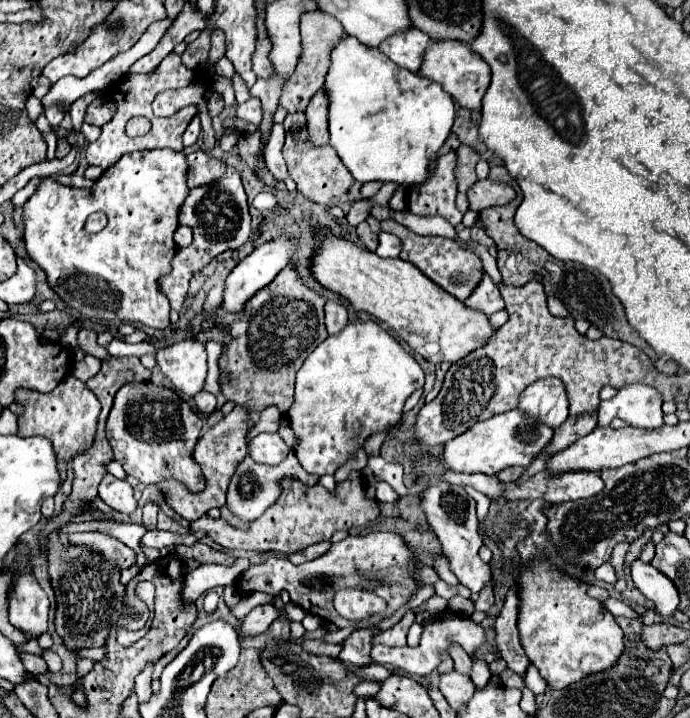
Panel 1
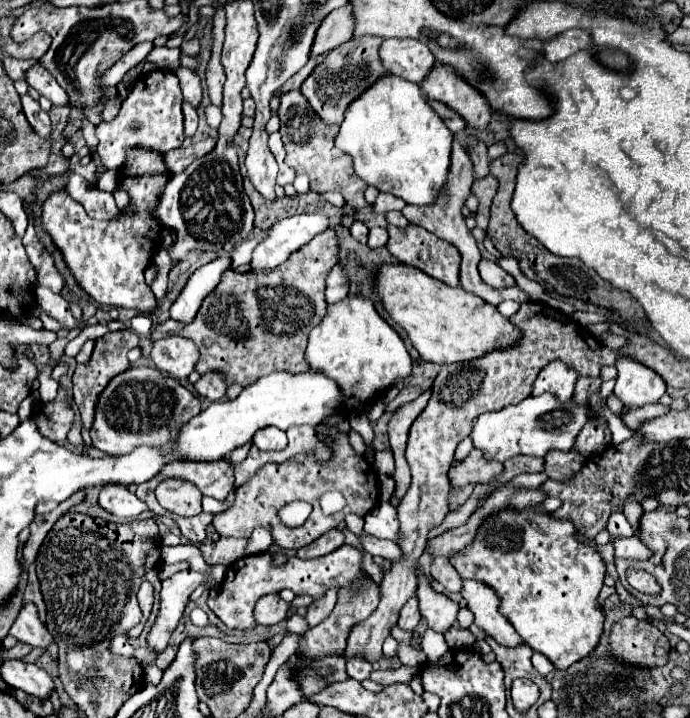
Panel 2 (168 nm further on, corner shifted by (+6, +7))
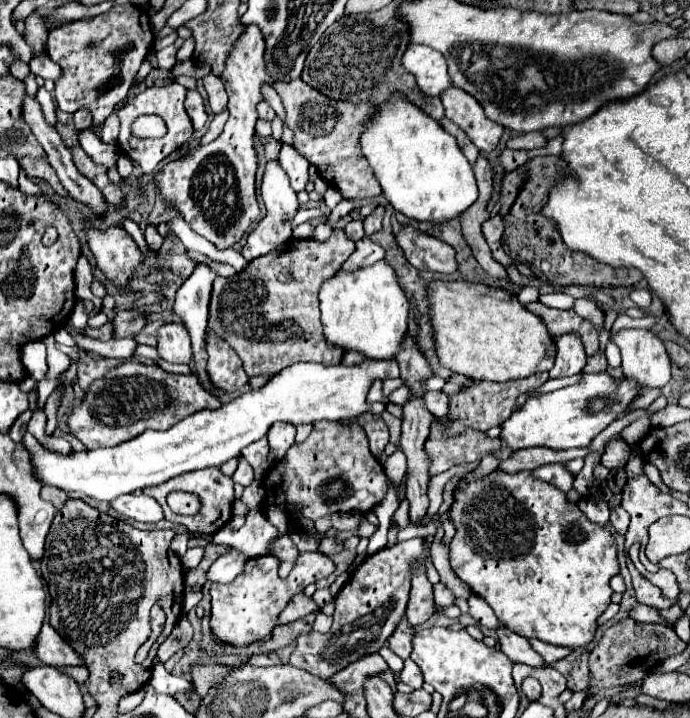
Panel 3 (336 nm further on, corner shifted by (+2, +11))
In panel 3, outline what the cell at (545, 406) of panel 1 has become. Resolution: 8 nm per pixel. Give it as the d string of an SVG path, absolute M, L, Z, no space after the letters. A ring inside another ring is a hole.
M562 335L556 339L556 359L554 367L548 371L550 379L556 377L570 377L582 371L586 365L586 353L582 343L574 335Z

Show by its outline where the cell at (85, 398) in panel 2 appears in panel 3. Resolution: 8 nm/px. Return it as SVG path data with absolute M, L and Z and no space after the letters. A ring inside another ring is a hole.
M128 309L118 311L116 317L112 319L112 325L114 325L114 339L122 339L122 337L136 337L146 325L146 321L142 319L140 309Z

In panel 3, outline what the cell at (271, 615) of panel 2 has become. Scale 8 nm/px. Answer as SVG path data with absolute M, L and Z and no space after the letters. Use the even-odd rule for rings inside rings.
M298 593L298 595L294 595L294 597L288 601L288 605L284 607L284 611L278 615L278 625L292 623L292 621L296 621L296 619L300 619L300 617L316 611L316 609L318 609L318 607L316 607L316 603L312 601L312 597L306 597L304 593Z

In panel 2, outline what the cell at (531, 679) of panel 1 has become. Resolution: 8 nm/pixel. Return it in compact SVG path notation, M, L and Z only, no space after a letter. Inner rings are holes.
M534 651L534 655L532 655L532 665L534 665L534 669L536 669L538 673L542 673L544 677L546 677L550 671L554 671L552 661L550 661L548 657L544 657L542 653L538 653L538 651Z

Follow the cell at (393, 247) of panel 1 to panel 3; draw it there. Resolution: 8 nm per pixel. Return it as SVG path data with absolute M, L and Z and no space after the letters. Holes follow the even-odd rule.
M378 205L378 207L376 207L376 209L374 209L366 219L364 219L364 231L366 231L368 237L370 237L372 233L378 233L378 231L380 231L384 213L386 213L386 209L384 209L382 205Z

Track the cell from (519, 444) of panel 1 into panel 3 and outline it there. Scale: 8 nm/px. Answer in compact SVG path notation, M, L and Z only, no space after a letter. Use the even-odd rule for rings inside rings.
M608 373L584 375L584 379L578 385L528 397L526 403L500 425L500 439L512 451L526 447L548 447L556 451L570 447L588 447L590 441L608 423L612 423L620 413L624 413L630 407L638 391L638 385L630 385L630 381L626 379L614 381Z

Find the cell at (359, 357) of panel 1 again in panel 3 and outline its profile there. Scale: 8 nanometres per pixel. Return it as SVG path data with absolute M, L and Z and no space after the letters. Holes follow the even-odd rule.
M386 261L354 273L338 271L320 287L320 311L326 343L344 351L356 351L368 359L394 361L404 345L408 299L398 285L396 273Z

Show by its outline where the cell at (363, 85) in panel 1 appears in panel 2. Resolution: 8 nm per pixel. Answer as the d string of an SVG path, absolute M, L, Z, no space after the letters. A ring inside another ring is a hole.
M382 77L378 83L372 85L372 89L368 89L348 107L346 119L340 125L340 133L336 137L336 147L354 159L356 175L360 175L368 185L374 185L382 193L400 197L410 205L432 205L446 189L452 153L452 133L424 101L424 97L420 95L420 87L402 77Z

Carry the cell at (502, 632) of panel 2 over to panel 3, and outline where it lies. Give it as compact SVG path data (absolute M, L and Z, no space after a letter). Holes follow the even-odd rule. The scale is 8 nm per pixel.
M500 625L496 629L496 635L498 635L498 641L500 641L502 653L506 653L510 657L510 661L526 663L526 665L532 665L532 667L544 665L542 657L532 649L532 645L530 645L530 641L526 637L512 633L504 625Z

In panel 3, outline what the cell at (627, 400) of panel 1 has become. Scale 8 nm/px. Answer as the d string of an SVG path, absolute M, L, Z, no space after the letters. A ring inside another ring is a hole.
M622 329L612 333L612 341L618 345L622 355L622 371L626 379L636 381L642 389L662 389L670 381L670 359L664 343L648 329Z

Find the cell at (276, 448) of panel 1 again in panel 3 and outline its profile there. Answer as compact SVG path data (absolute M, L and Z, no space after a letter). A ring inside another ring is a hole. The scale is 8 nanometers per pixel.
M278 423L278 425L272 425L270 431L268 431L268 445L270 445L270 455L268 455L268 461L270 465L278 463L286 449L294 443L294 435L296 435L296 427L294 425L286 425L286 423Z

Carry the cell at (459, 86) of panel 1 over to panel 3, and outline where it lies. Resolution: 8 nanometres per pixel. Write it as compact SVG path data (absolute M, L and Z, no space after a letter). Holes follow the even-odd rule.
M448 87L446 91L442 91L440 99L446 109L446 117L456 121L456 125L464 129L464 133L480 151L490 153L496 149L504 127L490 121L484 115L482 105L470 93L458 87Z

